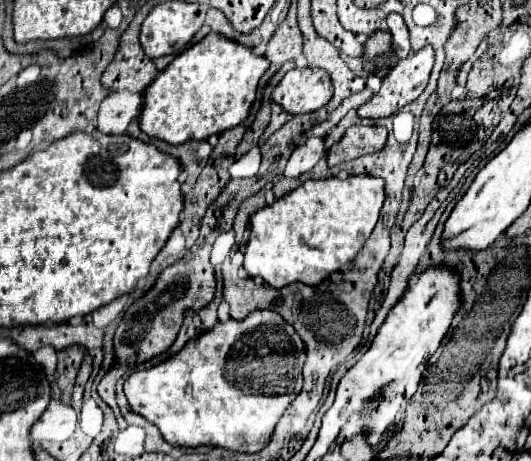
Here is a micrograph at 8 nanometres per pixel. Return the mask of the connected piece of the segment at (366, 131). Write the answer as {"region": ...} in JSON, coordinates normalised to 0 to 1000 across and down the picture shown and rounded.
{"region":[[[663,273],[618,325],[618,356],[633,360],[648,347],[667,347],[685,334],[704,334],[727,312],[727,278],[719,273]]]}

